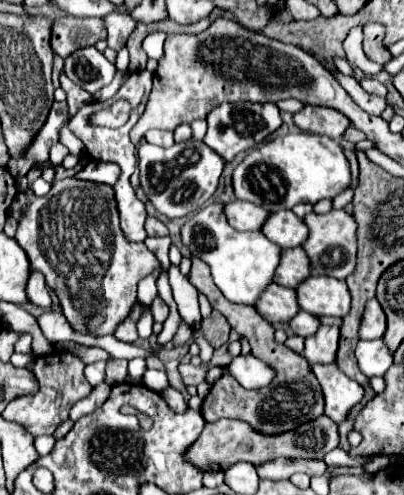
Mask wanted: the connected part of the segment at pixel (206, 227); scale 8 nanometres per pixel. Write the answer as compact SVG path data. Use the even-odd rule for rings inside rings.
M208 204L200 208L182 226L182 244L190 250L190 256L198 256L210 266L214 284L230 302L254 304L264 288L272 282L274 270L280 262L282 248L270 242L262 232L238 232L234 230L224 214L222 204Z

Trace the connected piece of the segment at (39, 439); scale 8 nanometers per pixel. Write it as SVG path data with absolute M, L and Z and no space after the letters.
M36 436L34 438L34 446L36 446L36 452L40 454L40 456L46 456L52 448L54 448L54 436Z

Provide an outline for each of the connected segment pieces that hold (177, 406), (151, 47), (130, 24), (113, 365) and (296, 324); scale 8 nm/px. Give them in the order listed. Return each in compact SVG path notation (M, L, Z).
M168 386L163 392L162 396L175 412L185 412L188 408L183 395L175 388Z
M154 32L154 34L150 34L146 40L144 40L144 50L146 50L146 54L148 54L148 58L156 58L156 60L160 60L162 58L162 40L166 38L166 34L162 34L162 32Z
M116 12L108 14L104 18L104 24L106 24L106 30L108 30L108 38L106 38L108 48L112 48L116 52L126 46L126 40L130 38L130 34L136 28L136 22L130 16L116 14Z
M108 360L105 382L111 386L124 382L128 374L128 360Z
M300 310L300 312L288 322L288 326L290 326L290 330L292 330L294 334L306 338L306 336L310 336L310 334L314 334L314 332L318 330L320 322L318 322L316 316L310 316L308 312L302 312L302 310Z

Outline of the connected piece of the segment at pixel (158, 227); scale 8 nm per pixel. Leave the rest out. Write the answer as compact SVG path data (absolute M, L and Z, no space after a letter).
M148 218L144 228L148 236L168 236L168 228L158 218Z

